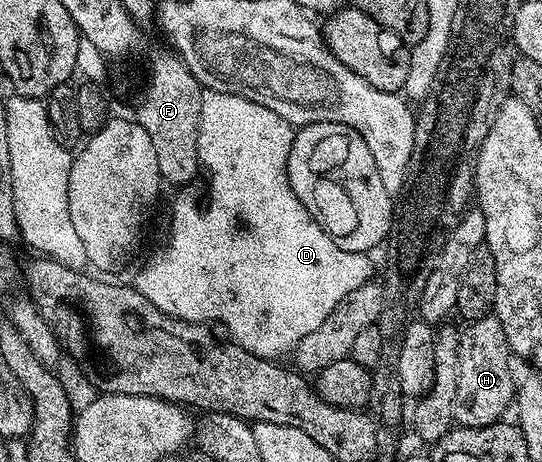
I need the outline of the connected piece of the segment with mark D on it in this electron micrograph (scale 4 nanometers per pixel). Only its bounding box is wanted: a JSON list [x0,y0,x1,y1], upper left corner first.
[134,91,371,361]

